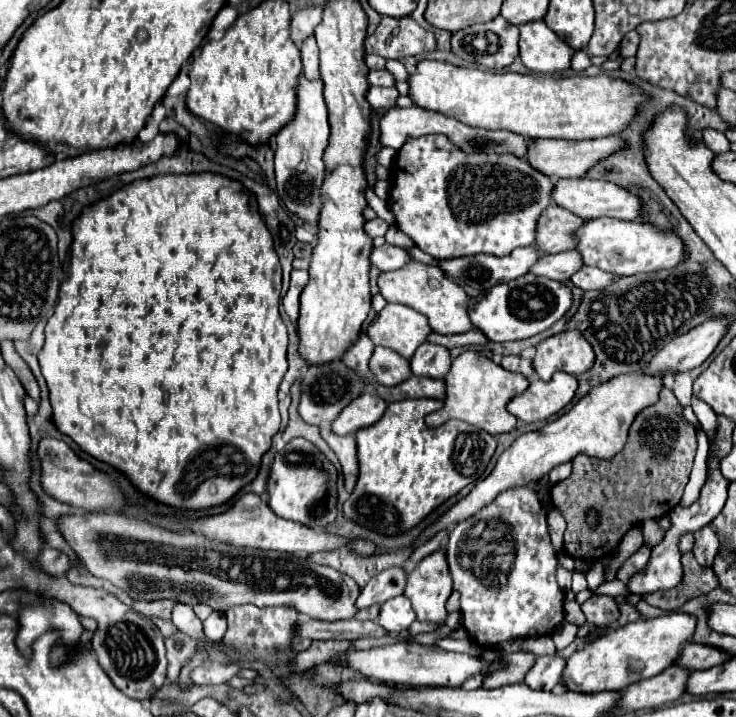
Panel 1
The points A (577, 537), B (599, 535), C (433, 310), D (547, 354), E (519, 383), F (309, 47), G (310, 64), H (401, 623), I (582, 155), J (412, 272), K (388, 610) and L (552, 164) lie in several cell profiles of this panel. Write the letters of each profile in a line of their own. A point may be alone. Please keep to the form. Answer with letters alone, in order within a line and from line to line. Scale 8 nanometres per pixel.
A B
C J
D
E
F G
H K
I L

